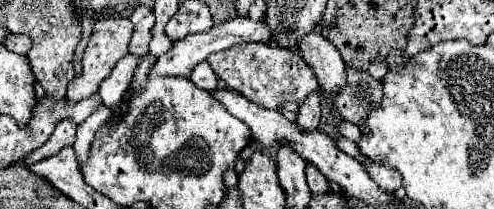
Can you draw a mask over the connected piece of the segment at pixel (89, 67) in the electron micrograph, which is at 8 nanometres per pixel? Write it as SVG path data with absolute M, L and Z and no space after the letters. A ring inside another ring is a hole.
M106 16L106 18L100 18L94 28L92 28L92 36L90 36L90 42L84 50L84 58L82 58L82 64L84 64L84 72L82 76L76 76L70 84L68 84L68 94L66 94L66 100L70 102L78 102L82 98L90 98L92 94L98 92L98 86L100 82L110 74L110 70L116 66L116 62L128 54L128 42L130 42L130 36L132 36L132 22L124 16Z

